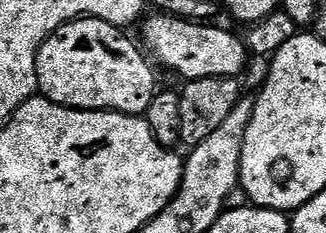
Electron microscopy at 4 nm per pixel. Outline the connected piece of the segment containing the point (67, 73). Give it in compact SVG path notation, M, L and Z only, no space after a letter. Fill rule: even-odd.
M90 18L75 19L64 27L58 27L43 42L37 53L35 76L39 79L39 91L52 103L66 105L72 109L102 109L120 111L122 115L142 116L149 109L149 101L153 101L157 90L156 68L149 62L140 44L136 40L135 44L127 34L126 30L107 24L103 20Z

